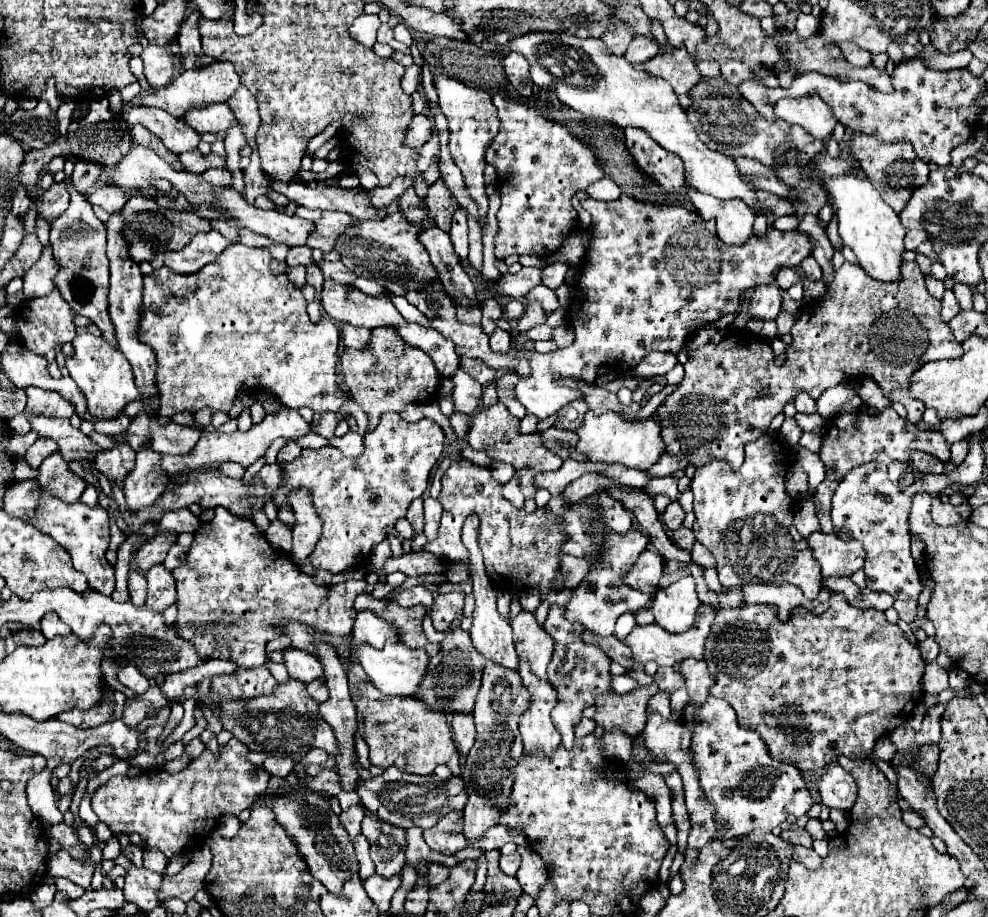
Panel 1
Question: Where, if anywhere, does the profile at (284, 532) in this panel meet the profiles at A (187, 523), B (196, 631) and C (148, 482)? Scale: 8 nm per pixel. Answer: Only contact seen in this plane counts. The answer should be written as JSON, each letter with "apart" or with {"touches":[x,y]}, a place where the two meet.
{"A":"apart","B":{"touches":[272,546]},"C":"apart"}

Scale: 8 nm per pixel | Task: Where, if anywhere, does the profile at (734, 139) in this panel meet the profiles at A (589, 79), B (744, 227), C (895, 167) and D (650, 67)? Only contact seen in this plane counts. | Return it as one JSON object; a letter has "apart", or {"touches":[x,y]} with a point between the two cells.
{"A":{"touches":[703,141]},"B":"apart","C":"apart","D":{"touches":[689,93]}}

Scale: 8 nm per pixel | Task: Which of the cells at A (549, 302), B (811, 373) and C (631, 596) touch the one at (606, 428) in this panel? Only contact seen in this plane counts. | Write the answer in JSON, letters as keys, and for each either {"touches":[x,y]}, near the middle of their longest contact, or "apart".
{"A":"apart","B":{"touches":[661,431]},"C":"apart"}

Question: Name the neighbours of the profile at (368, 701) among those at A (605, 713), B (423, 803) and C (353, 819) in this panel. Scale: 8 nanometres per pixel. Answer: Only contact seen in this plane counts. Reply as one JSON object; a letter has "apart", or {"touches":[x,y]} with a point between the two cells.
{"A":"apart","B":{"touches":[408,771]},"C":"apart"}

